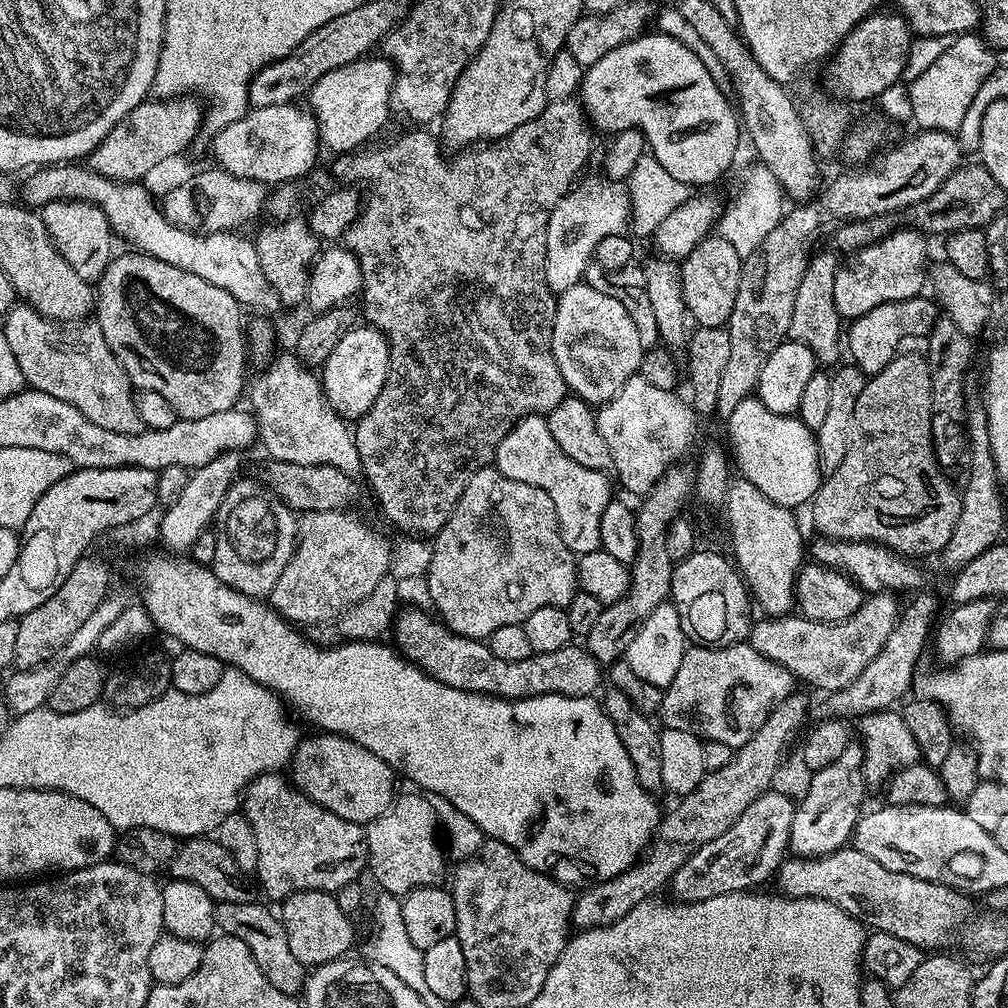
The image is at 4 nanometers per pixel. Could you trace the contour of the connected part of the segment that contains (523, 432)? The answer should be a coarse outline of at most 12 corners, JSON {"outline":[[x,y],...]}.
{"outline":[[545,417],[497,446],[506,478],[550,494],[562,542],[601,551],[605,473],[562,454]]}

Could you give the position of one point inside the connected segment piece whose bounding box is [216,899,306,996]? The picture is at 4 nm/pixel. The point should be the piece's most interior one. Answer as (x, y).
(262, 930)

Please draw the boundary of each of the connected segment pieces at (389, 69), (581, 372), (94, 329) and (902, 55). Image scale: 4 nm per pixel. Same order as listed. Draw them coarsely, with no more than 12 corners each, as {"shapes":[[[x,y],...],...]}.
{"shapes":[[[372,54],[306,93],[323,147],[355,153],[390,117],[396,69]],[[583,282],[559,293],[565,385],[607,404],[639,373],[626,306]],[[20,302],[2,330],[31,391],[114,434],[145,431],[95,319]],[[895,11],[854,26],[827,61],[844,102],[901,83],[914,33]]]}

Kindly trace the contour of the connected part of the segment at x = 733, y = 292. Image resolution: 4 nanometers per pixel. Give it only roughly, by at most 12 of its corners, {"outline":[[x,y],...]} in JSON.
{"outline":[[710,234],[680,264],[682,298],[702,328],[723,328],[742,257]]}

